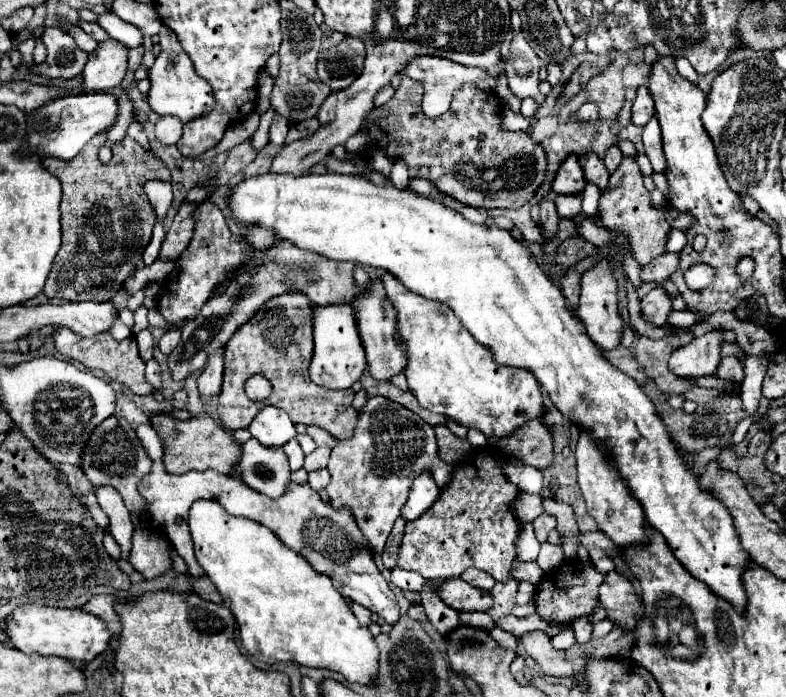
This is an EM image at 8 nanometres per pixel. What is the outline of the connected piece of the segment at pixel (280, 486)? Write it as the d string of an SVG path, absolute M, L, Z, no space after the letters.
M256 438L242 444L242 458L234 474L256 492L270 498L284 494L290 482L290 466L284 450L264 446Z

